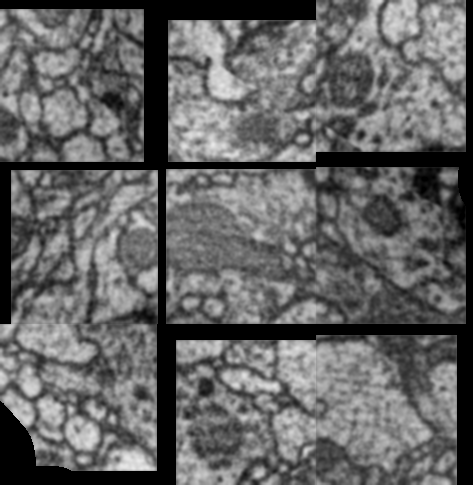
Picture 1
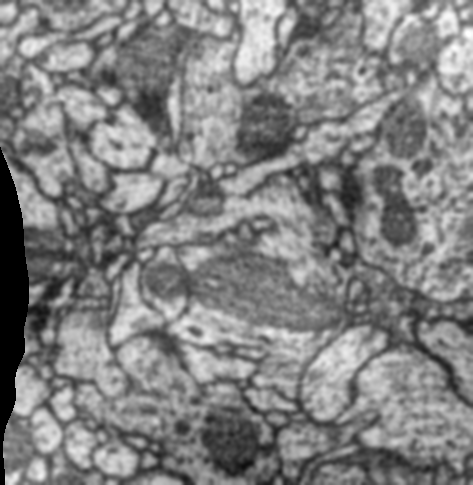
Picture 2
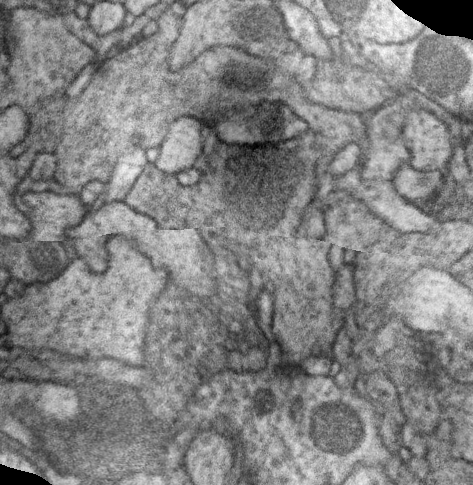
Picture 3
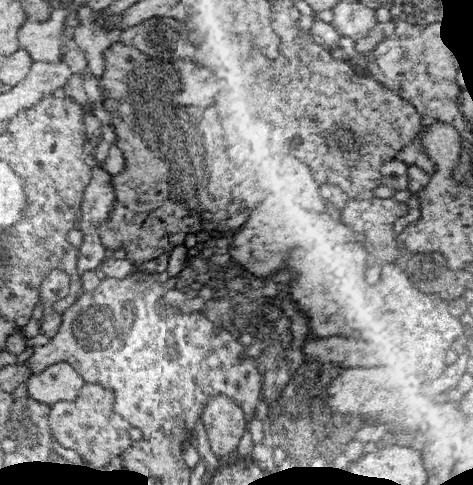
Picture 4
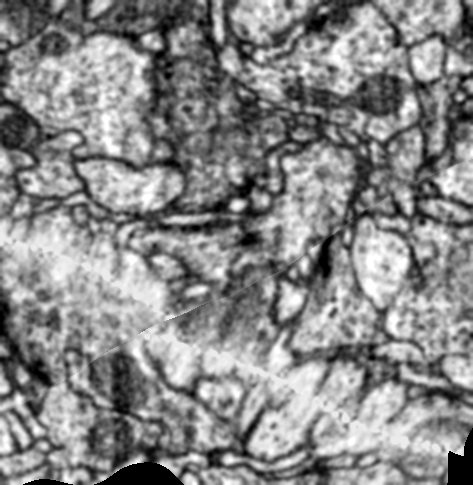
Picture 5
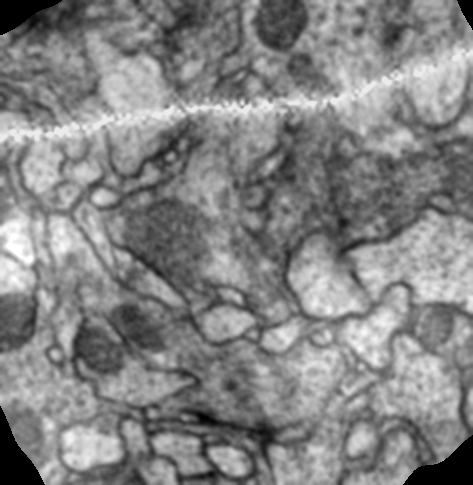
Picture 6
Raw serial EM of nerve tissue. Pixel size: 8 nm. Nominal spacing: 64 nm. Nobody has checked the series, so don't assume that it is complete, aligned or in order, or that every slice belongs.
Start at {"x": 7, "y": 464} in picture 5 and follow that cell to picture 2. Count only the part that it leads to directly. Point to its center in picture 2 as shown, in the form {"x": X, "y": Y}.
{"x": 61, "y": 403}

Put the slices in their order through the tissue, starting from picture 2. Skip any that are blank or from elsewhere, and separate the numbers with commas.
2, 1, 4, 3, 6, 5

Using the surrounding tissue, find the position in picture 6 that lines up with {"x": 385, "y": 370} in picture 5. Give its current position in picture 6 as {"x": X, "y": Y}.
{"x": 38, "y": 113}

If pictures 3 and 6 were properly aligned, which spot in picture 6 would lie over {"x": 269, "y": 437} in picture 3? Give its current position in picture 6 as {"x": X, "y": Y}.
{"x": 345, "y": 58}

